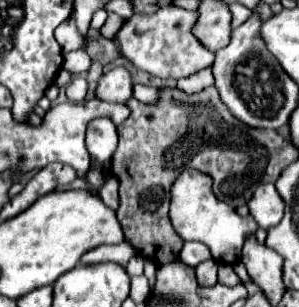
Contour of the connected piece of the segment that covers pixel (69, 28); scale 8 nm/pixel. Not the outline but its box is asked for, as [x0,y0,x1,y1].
[54,18,89,50]

